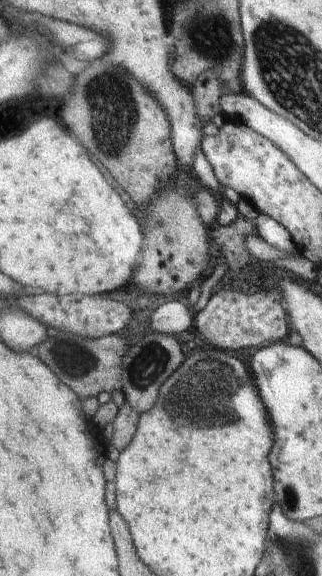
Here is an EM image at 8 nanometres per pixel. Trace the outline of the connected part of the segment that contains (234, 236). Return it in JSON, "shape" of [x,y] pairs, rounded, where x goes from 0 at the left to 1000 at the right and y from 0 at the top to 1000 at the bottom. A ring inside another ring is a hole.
{"shape":[[[748,373],[724,389],[661,398],[655,422],[671,422],[689,443],[705,444],[724,467],[752,467],[776,446],[761,422],[780,408],[801,408],[792,385]]]}

